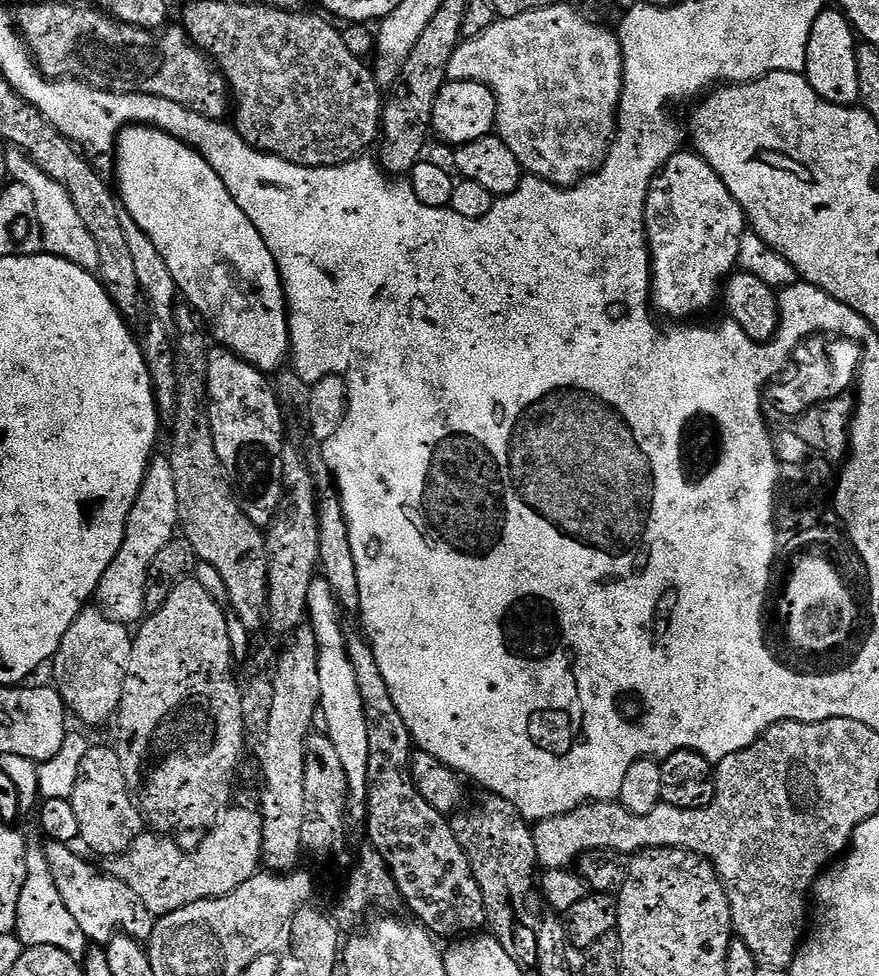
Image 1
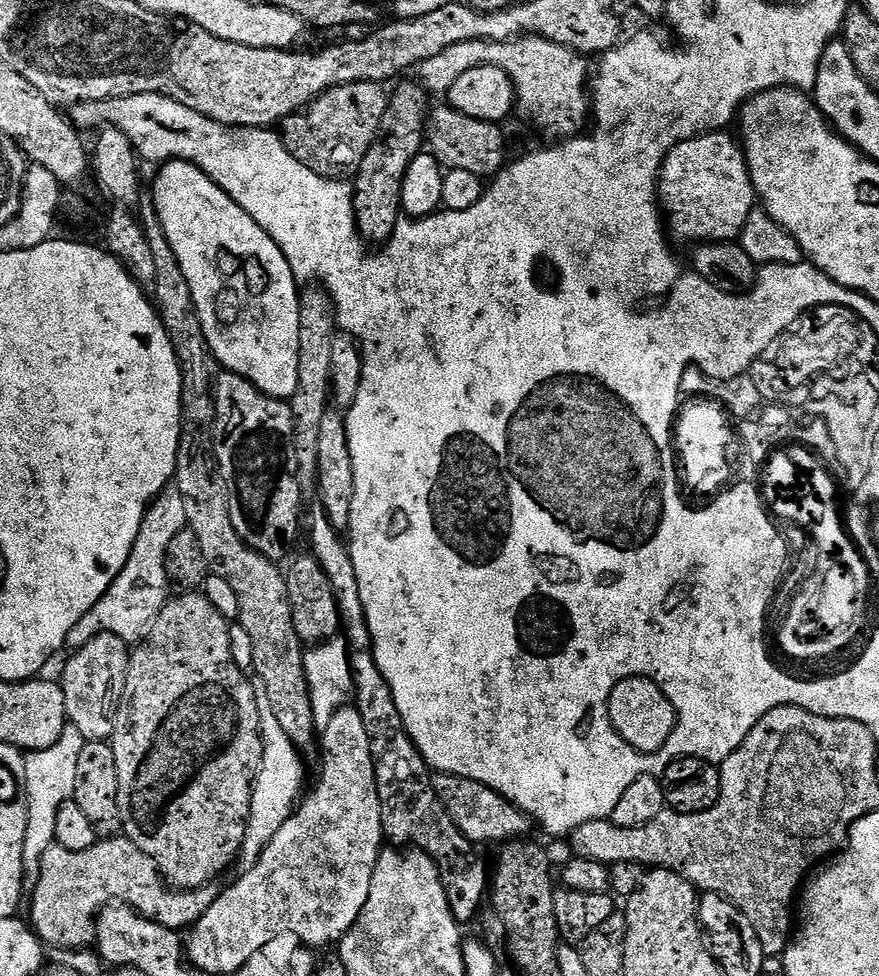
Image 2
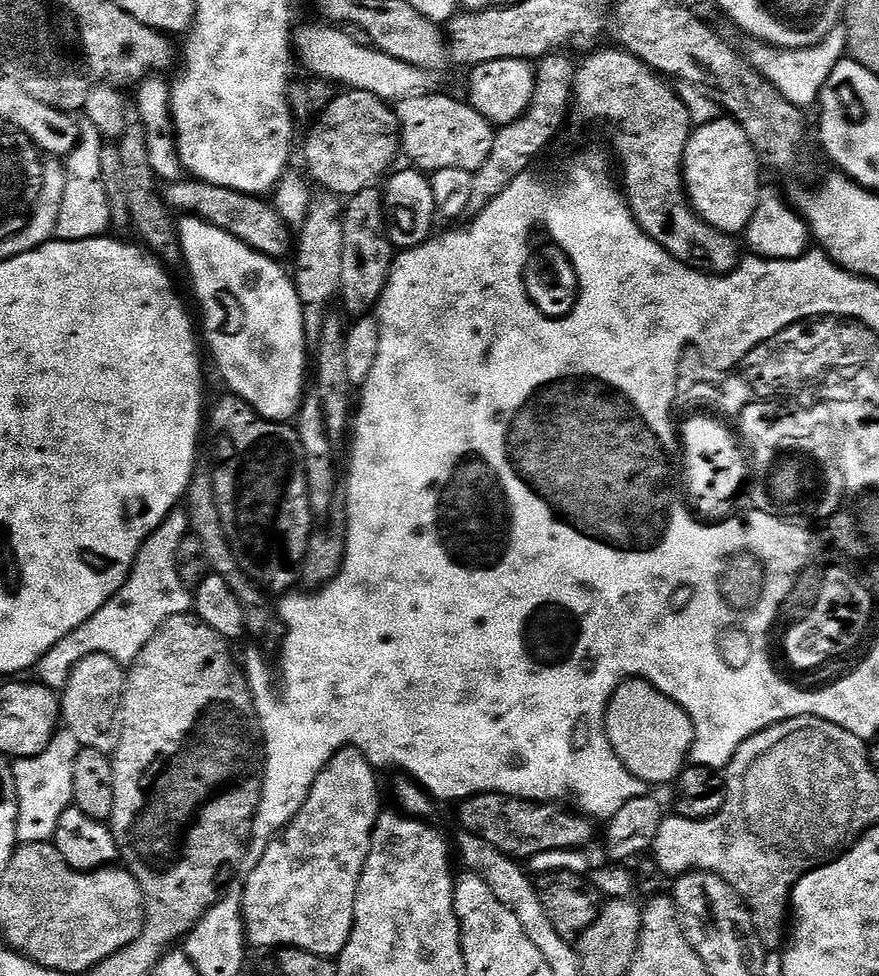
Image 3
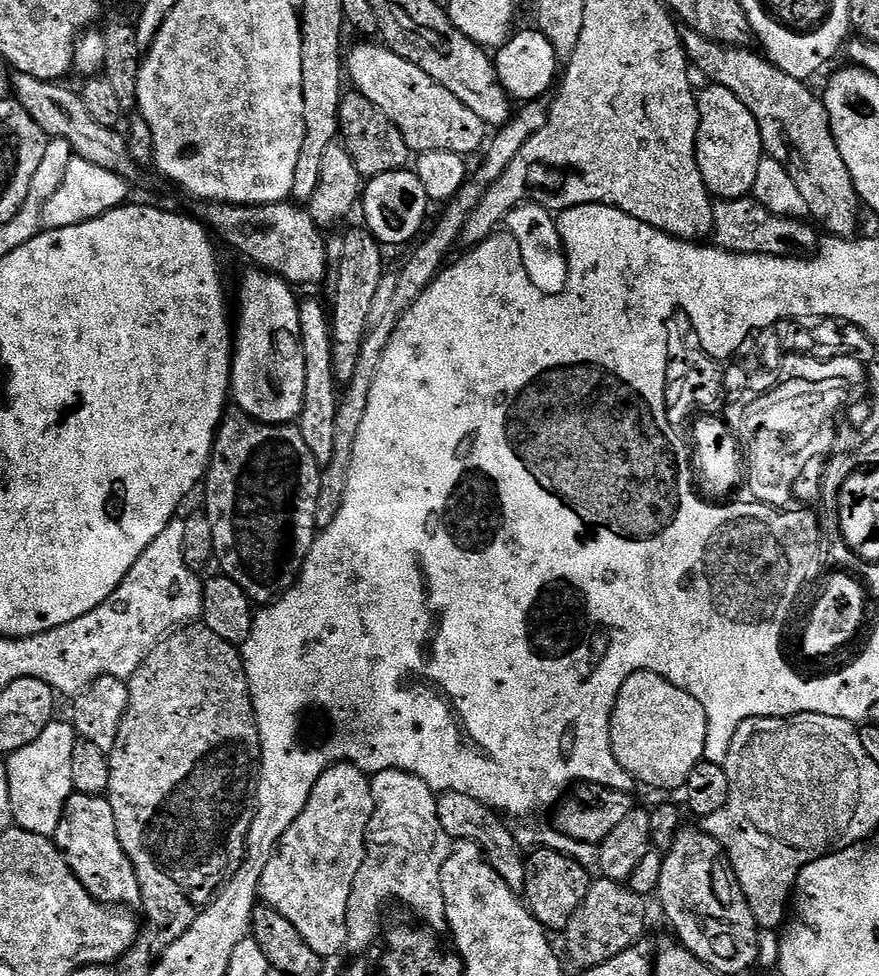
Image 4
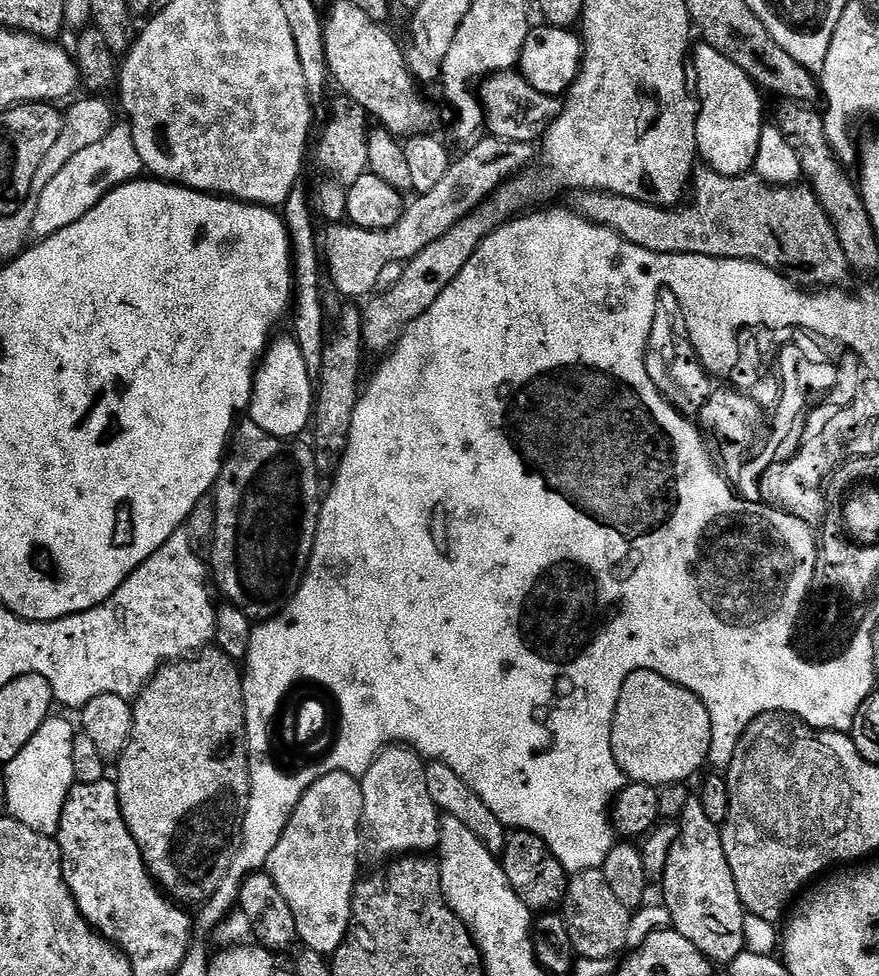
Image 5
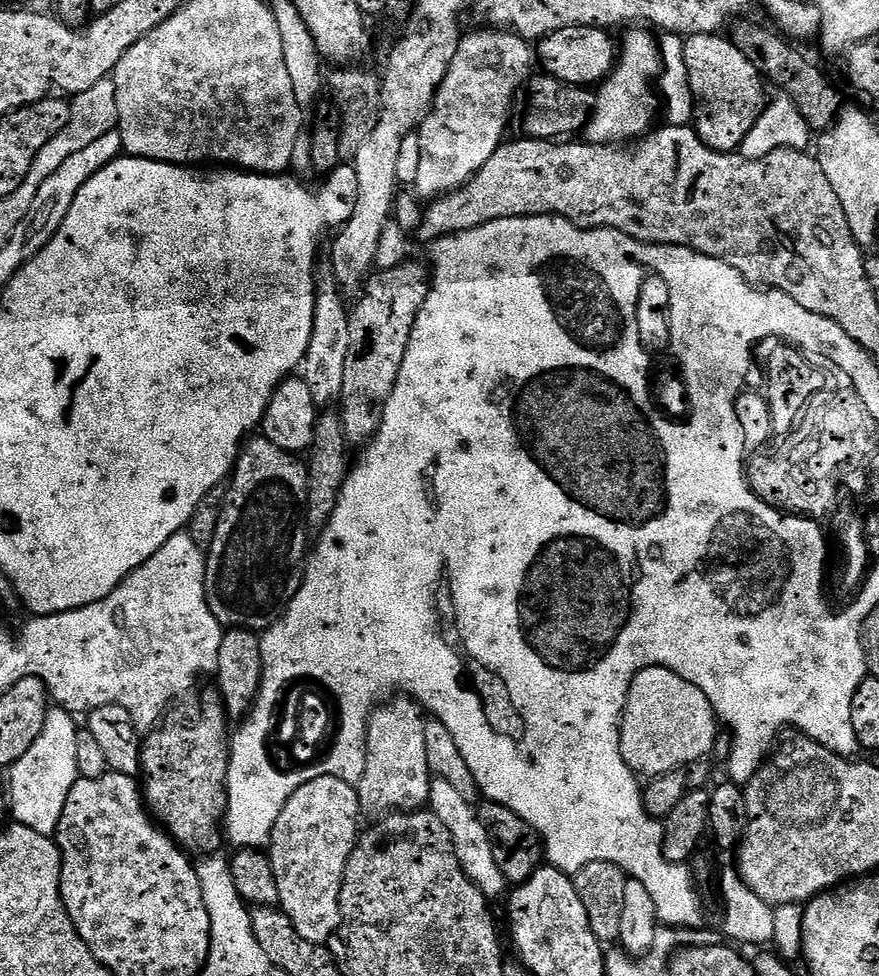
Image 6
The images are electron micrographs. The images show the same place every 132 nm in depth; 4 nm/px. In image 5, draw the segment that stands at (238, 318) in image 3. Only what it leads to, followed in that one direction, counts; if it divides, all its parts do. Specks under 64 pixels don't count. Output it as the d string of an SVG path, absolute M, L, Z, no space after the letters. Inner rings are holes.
M291 334L279 336L269 343L260 357L252 383L252 401L248 403L246 412L255 424L266 430L266 434L300 438L312 424L314 376L306 366L306 358L302 358L296 337Z

